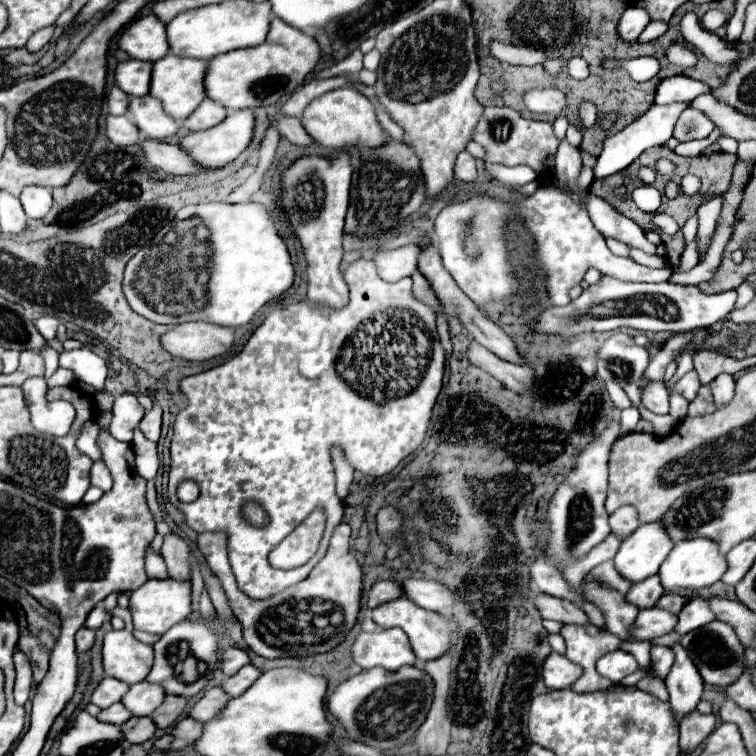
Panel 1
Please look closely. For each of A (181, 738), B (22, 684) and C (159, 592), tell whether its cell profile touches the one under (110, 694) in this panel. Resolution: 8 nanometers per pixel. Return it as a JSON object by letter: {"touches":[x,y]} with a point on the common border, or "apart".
{"A":"apart","B":"apart","C":"apart"}

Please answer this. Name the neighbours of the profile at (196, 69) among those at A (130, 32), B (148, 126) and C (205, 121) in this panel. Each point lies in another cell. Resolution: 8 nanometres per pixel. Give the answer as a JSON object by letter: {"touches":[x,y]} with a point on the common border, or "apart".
{"A":{"touches":[160,58]},"B":{"touches":[163,109]},"C":{"touches":[194,110]}}

